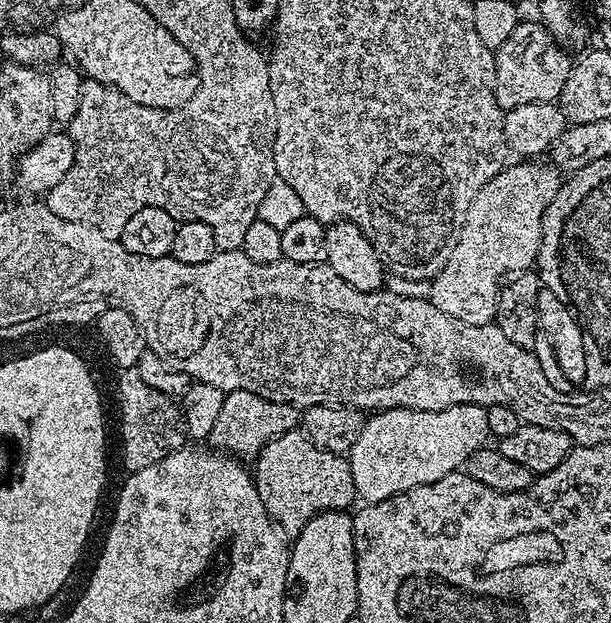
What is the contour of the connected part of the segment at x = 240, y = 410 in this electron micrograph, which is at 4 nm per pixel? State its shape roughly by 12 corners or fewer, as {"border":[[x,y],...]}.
{"border":[[254,392],[224,395],[210,442],[252,460],[297,429],[301,407]]}

